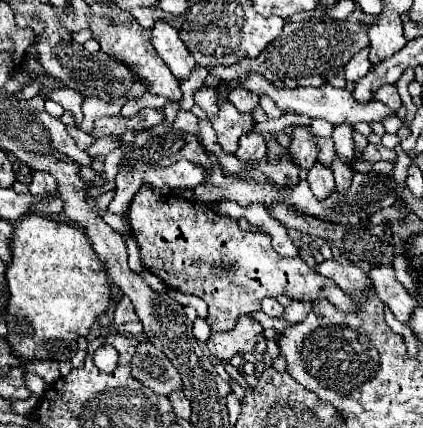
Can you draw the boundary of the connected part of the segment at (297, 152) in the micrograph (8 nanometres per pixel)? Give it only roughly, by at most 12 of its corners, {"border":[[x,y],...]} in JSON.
{"border":[[295,127],[287,157],[299,169],[315,165],[307,127]]}

